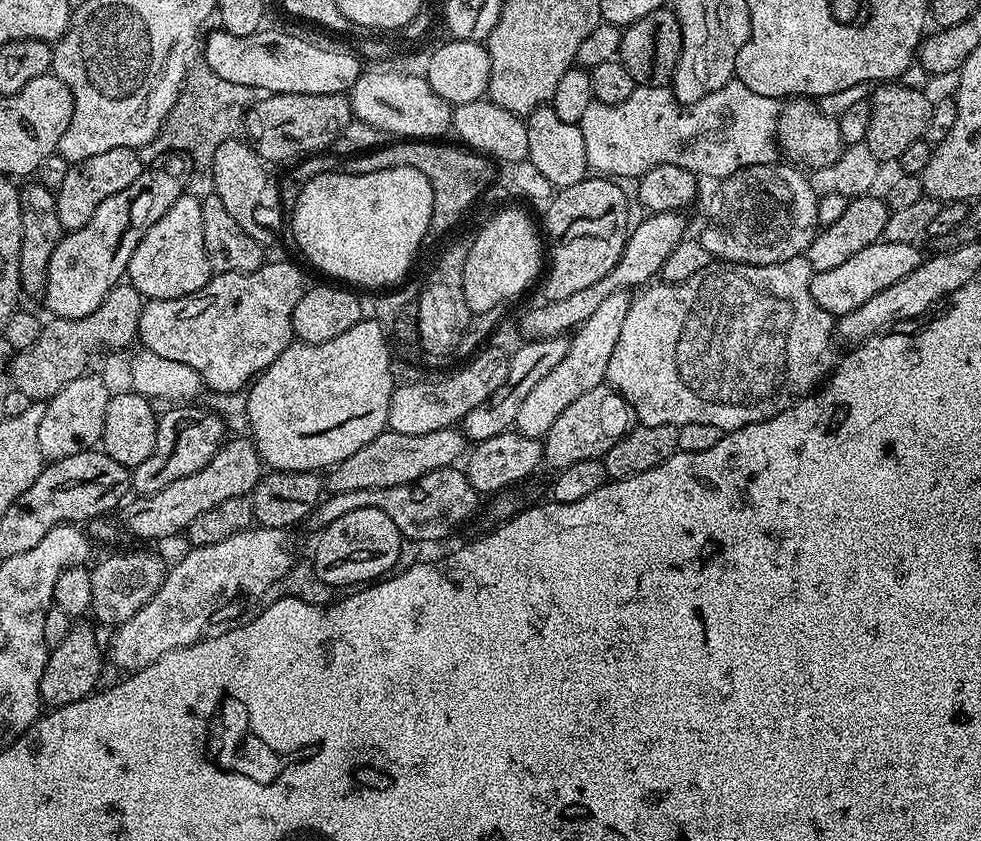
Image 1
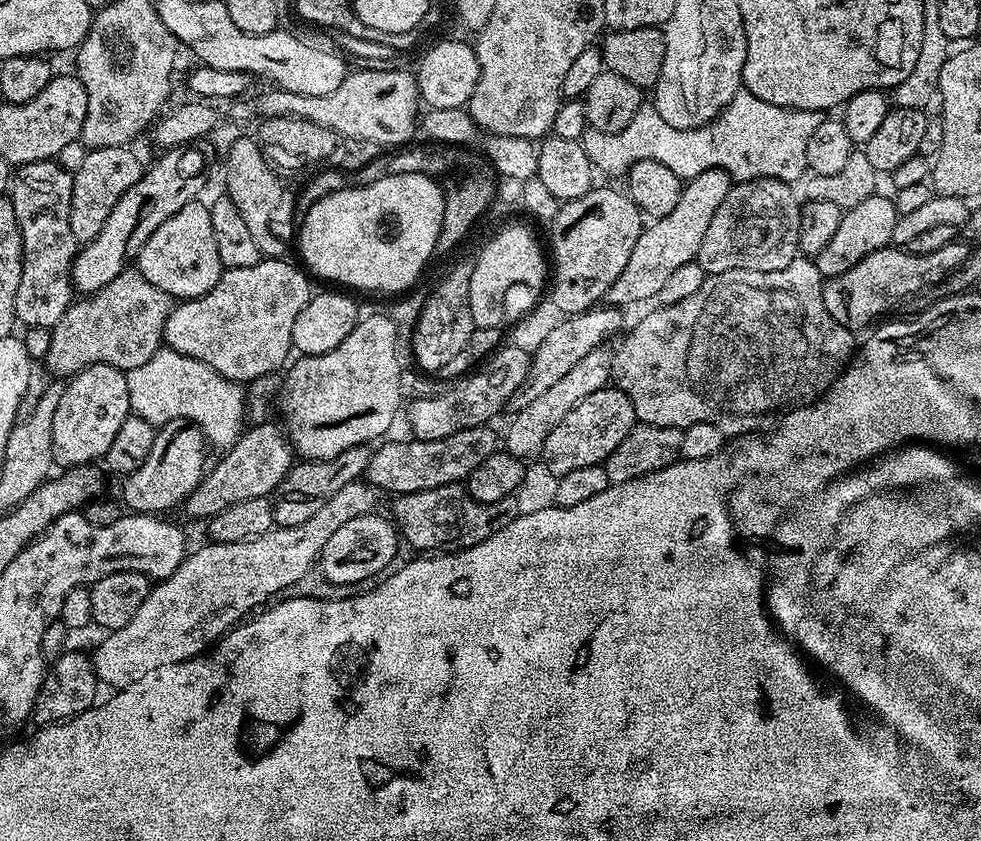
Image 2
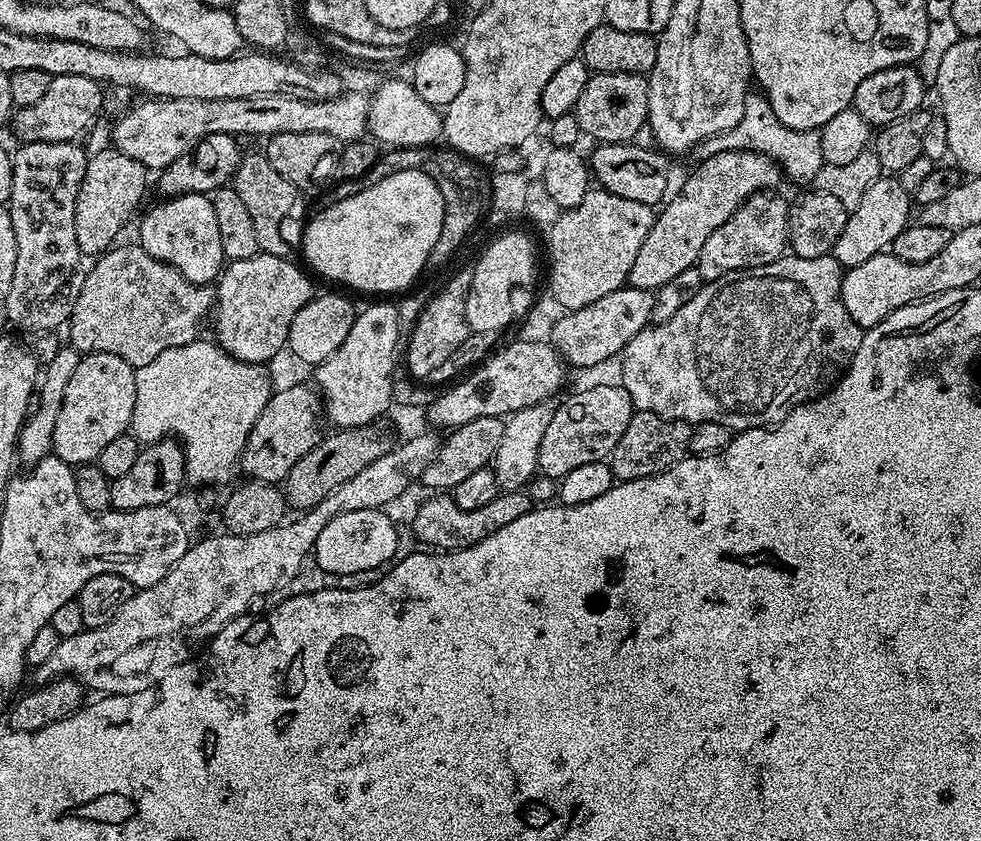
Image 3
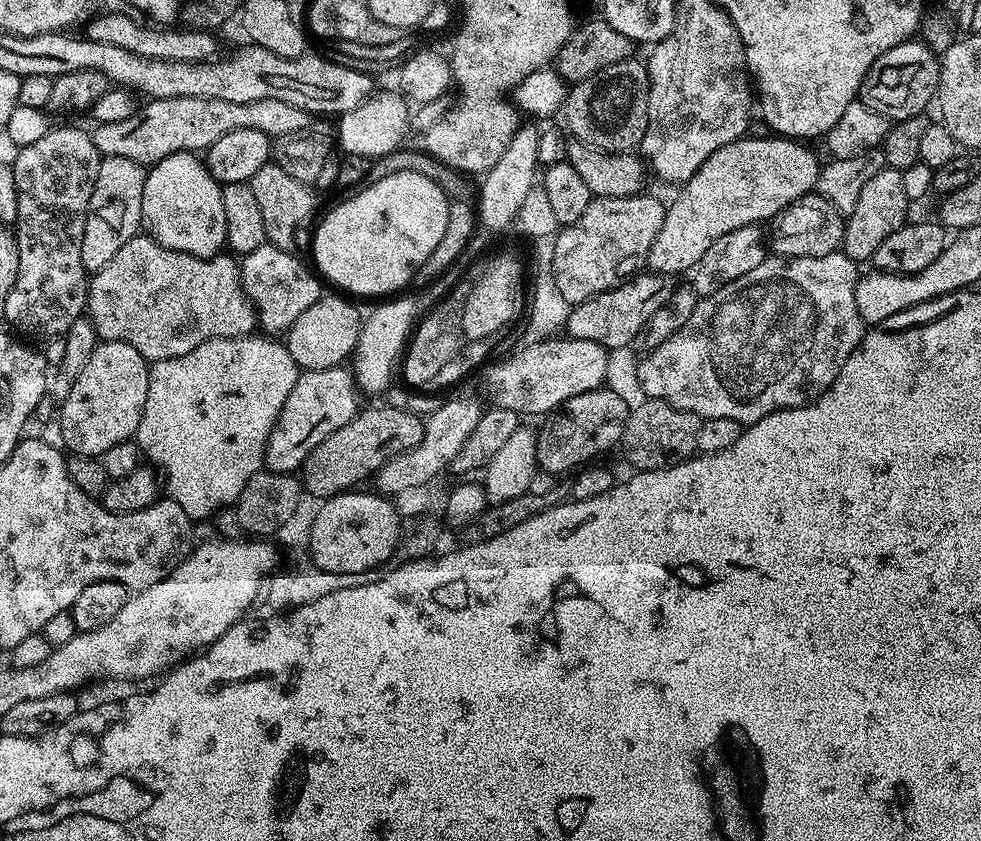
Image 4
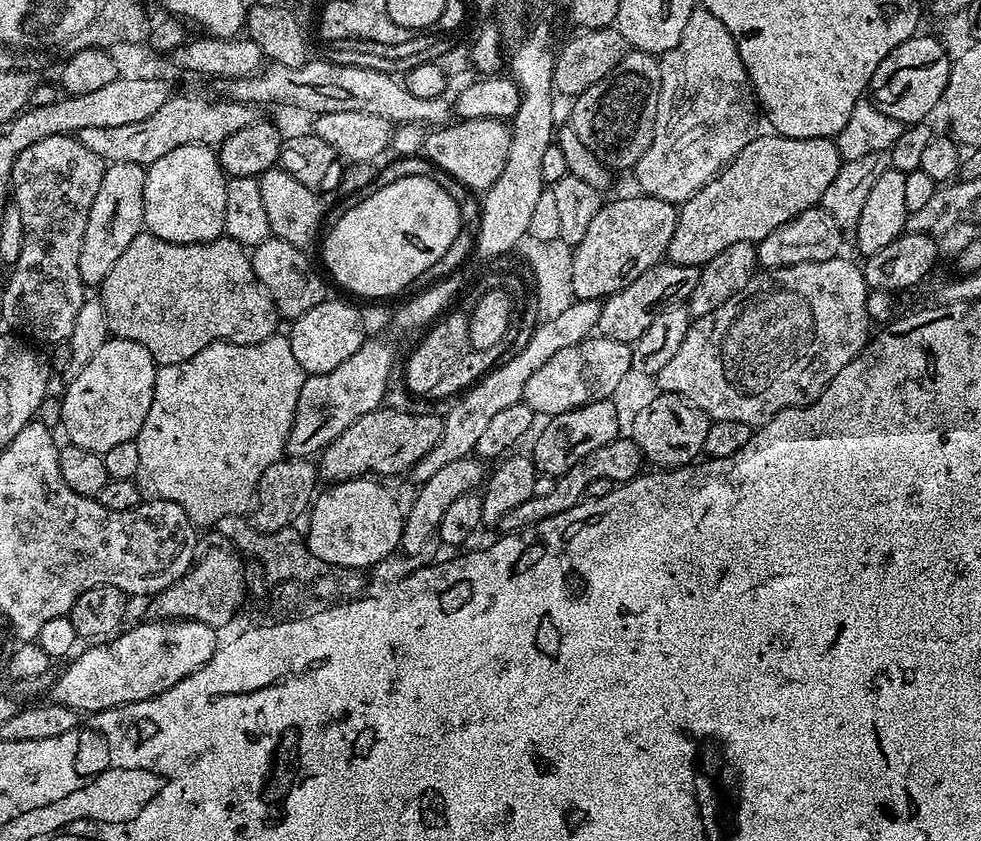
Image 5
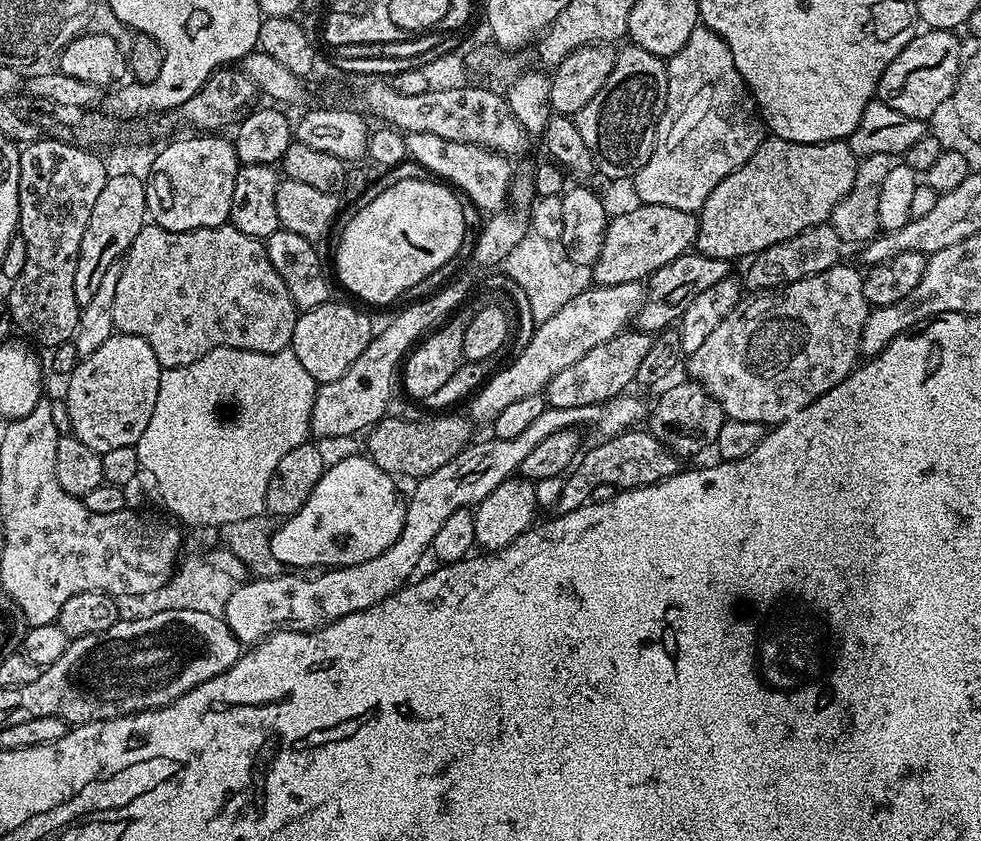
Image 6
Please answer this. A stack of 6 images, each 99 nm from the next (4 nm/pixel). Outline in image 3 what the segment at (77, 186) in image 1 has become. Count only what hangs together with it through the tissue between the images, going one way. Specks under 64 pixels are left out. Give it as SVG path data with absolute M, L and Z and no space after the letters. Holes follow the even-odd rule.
M105 146L101 152L92 152L87 159L74 210L74 234L84 258L99 258L117 243L116 235L123 230L124 223L137 215L136 207L148 188L150 172L142 162L126 158L126 154L111 146Z

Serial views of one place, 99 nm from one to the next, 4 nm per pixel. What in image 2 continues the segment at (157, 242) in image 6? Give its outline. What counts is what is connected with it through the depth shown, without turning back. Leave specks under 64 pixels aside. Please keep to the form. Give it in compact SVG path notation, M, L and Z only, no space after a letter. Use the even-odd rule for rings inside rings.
M125 267L112 282L106 282L106 286L98 291L77 299L68 307L66 314L62 314L59 322L51 328L52 341L43 363L48 364L56 378L71 378L95 364L109 364L121 370L142 366L142 362L148 362L162 346L164 323L173 307L173 297L158 290L158 286L150 286L150 282L146 282L146 278L142 278L135 267Z

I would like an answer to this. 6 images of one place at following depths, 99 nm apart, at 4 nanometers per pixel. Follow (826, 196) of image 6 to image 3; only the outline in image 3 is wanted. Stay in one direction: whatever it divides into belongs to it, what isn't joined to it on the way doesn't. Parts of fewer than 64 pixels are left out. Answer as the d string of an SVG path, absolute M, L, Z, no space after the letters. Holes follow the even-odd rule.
M718 153L697 164L696 173L681 186L680 193L659 209L650 234L646 234L646 242L642 242L642 250L638 250L638 258L634 258L634 266L630 266L631 287L655 290L682 274L682 270L693 267L699 261L702 246L706 246L706 238L730 219L738 206L745 204L753 192L779 189L782 181L779 164L762 153Z

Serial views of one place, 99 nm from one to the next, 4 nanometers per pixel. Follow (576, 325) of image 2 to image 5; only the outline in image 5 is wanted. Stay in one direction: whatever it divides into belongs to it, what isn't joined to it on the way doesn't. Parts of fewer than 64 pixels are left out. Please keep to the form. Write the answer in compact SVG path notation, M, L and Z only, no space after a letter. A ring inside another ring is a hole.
M661 262L650 266L646 274L642 274L634 282L630 282L630 286L618 290L601 303L600 317L596 323L599 335L608 336L612 340L629 346L635 344L638 338L642 338L642 334L646 334L646 326L654 322L654 318L666 305L675 300L687 301L692 295L694 286L698 286L699 277L700 268L678 266L671 262Z

